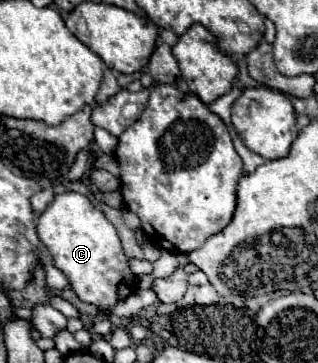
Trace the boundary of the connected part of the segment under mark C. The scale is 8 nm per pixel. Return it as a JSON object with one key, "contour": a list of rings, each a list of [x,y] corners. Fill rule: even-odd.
{"contour":[[[56,194],[38,218],[38,238],[54,256],[56,268],[60,268],[68,276],[72,290],[78,294],[80,300],[108,310],[118,300],[124,300],[130,294],[134,280],[128,274],[128,258],[122,252],[118,232],[106,220],[102,210],[98,210],[84,194]],[[122,282],[124,292],[118,290]]]}

